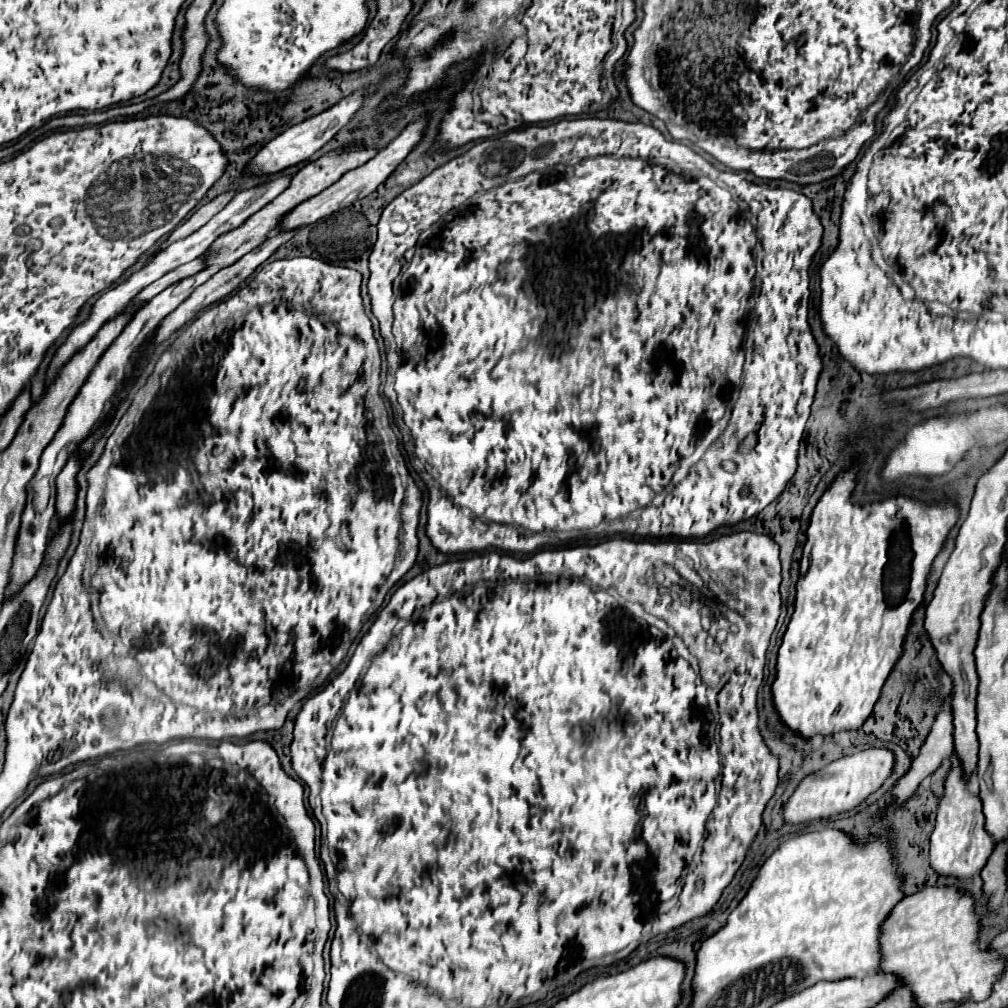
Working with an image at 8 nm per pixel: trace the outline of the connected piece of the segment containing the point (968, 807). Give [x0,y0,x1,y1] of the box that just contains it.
[929,754,995,880]

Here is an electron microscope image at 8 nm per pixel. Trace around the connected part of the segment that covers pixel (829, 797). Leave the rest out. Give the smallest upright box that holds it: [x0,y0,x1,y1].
[783,748,893,824]

